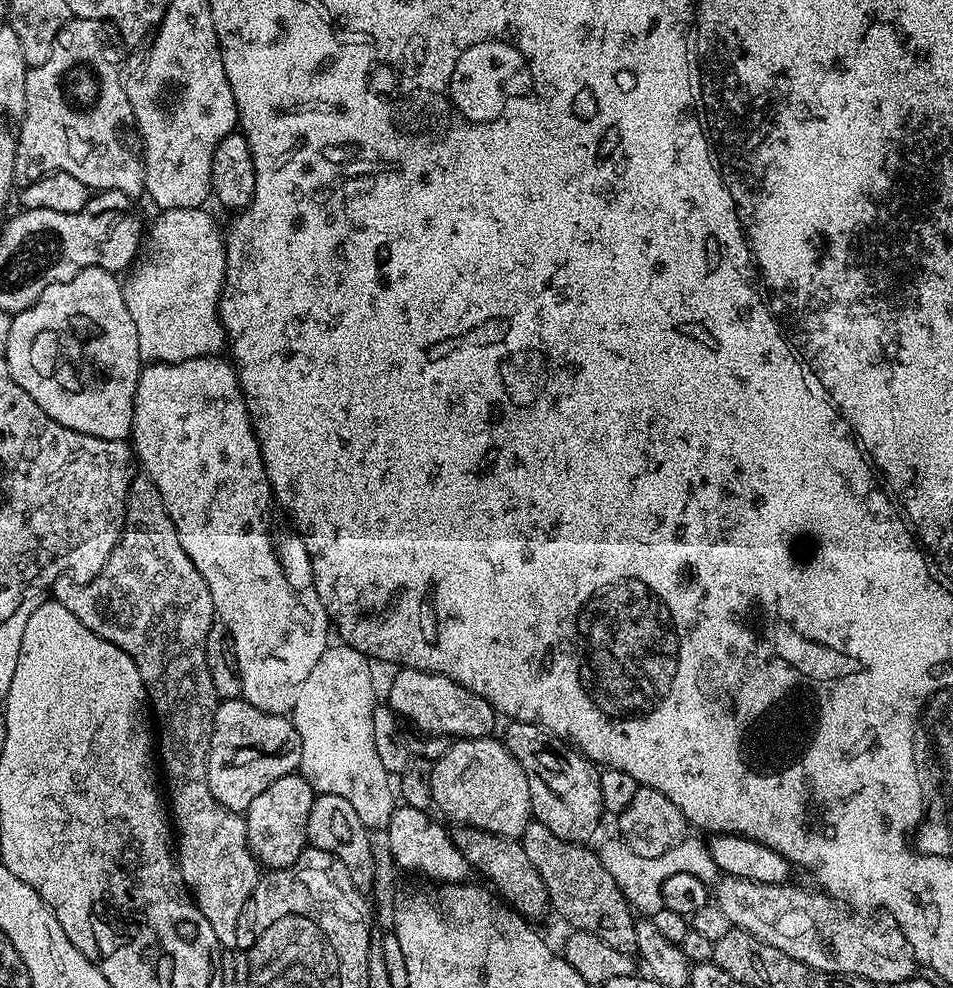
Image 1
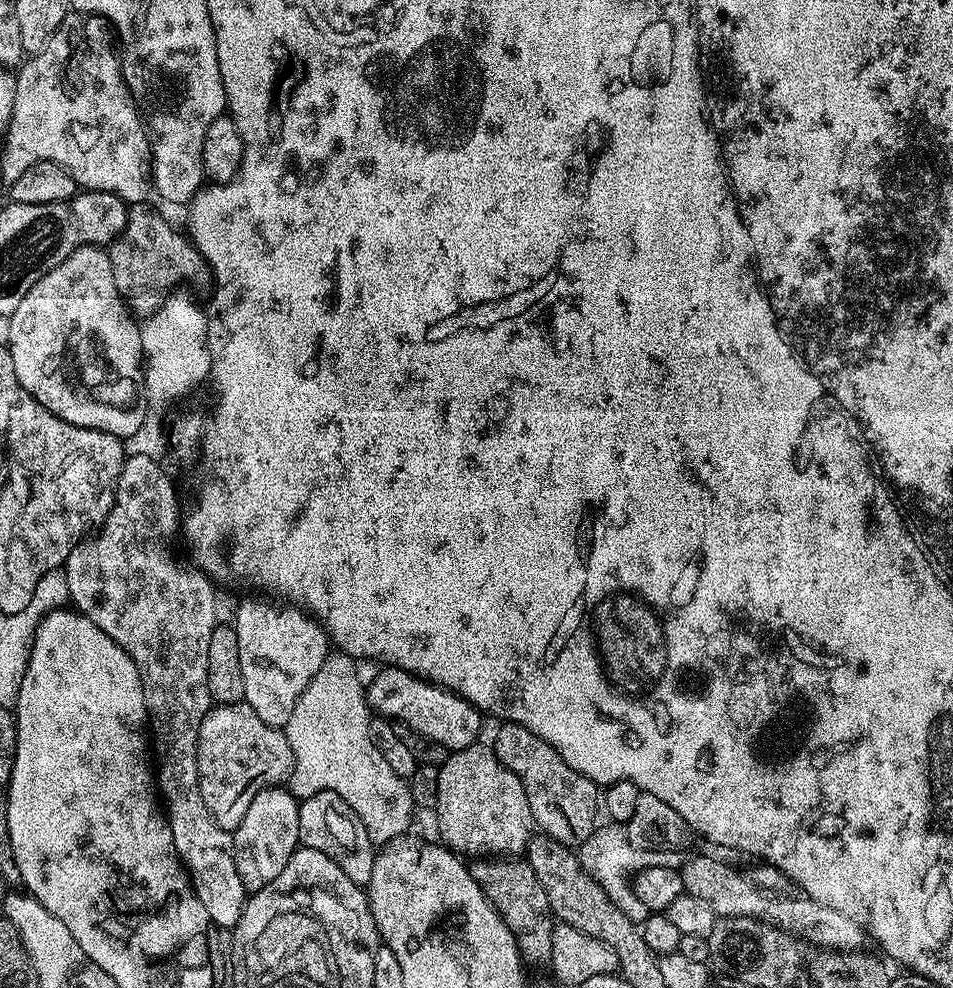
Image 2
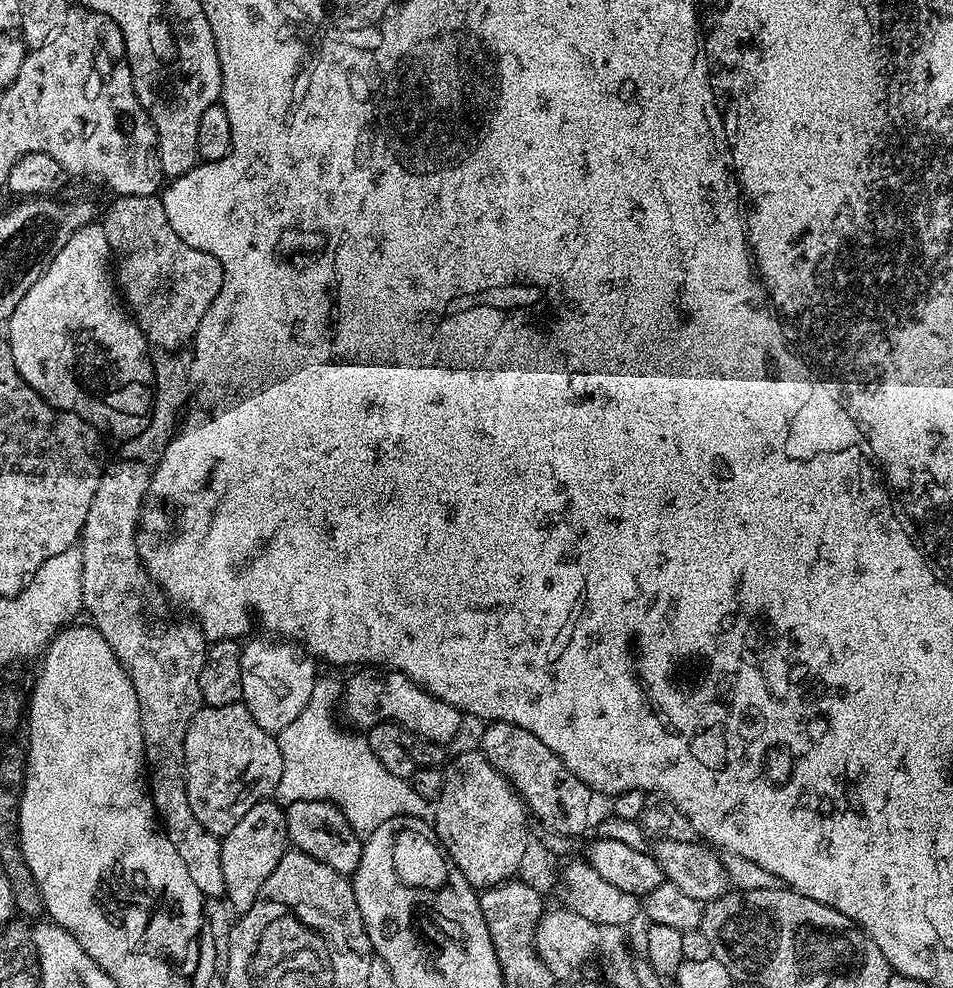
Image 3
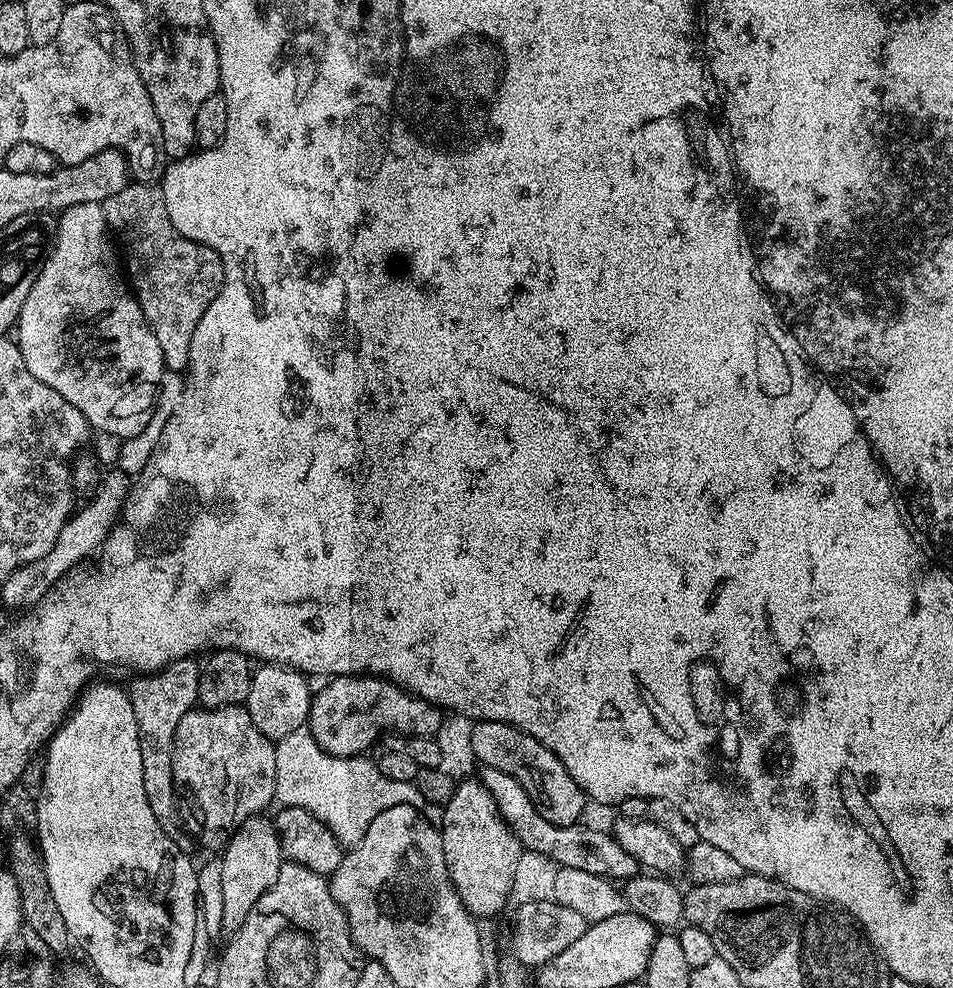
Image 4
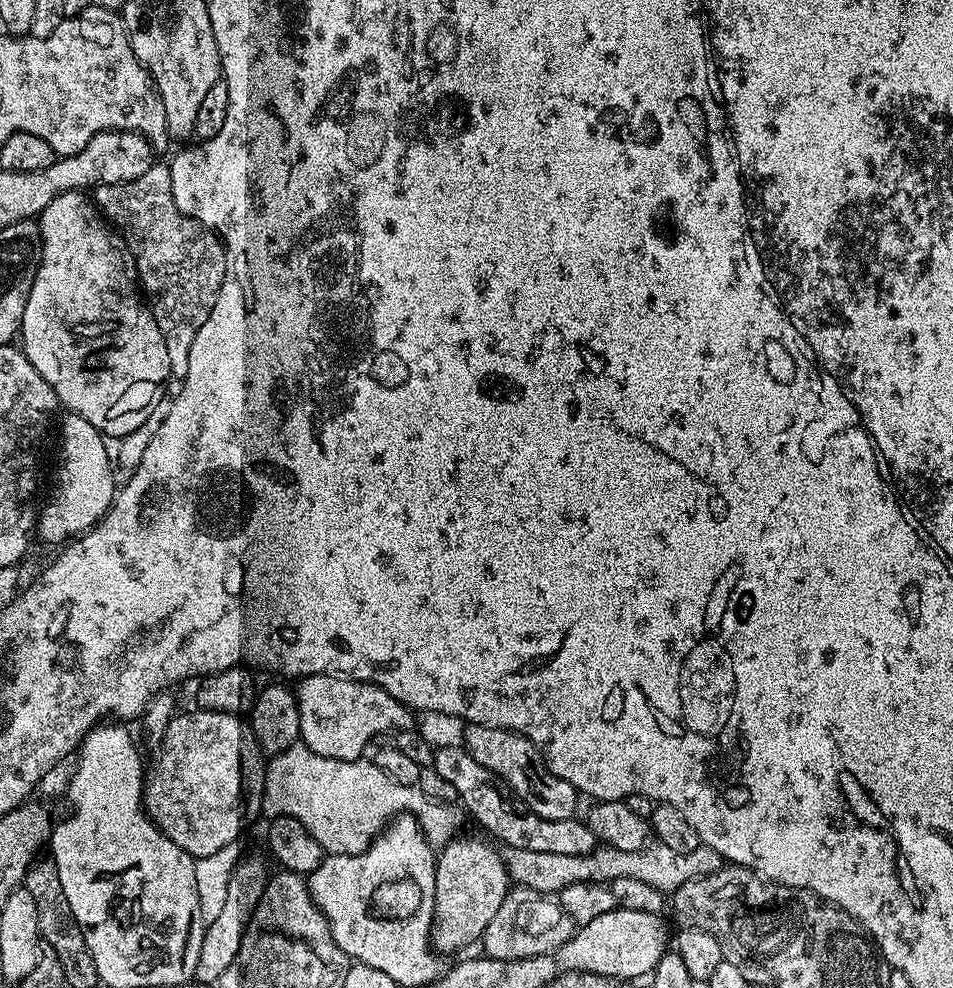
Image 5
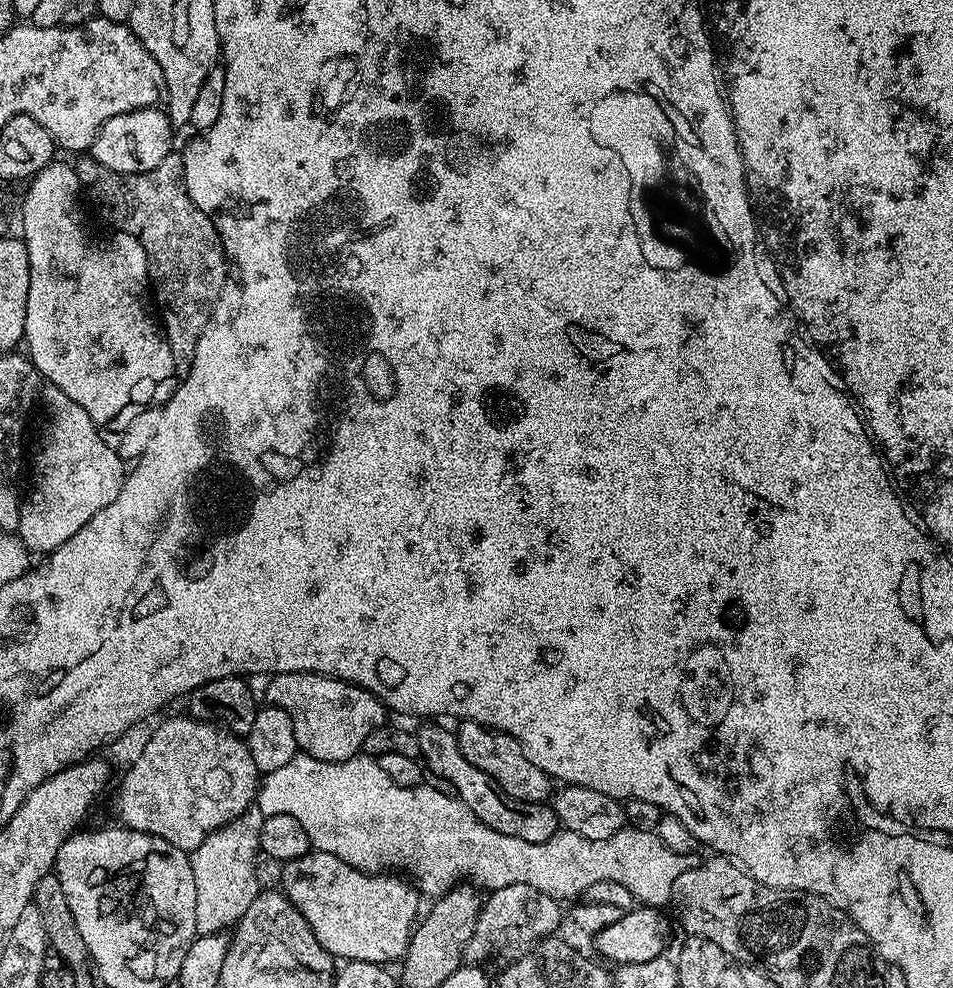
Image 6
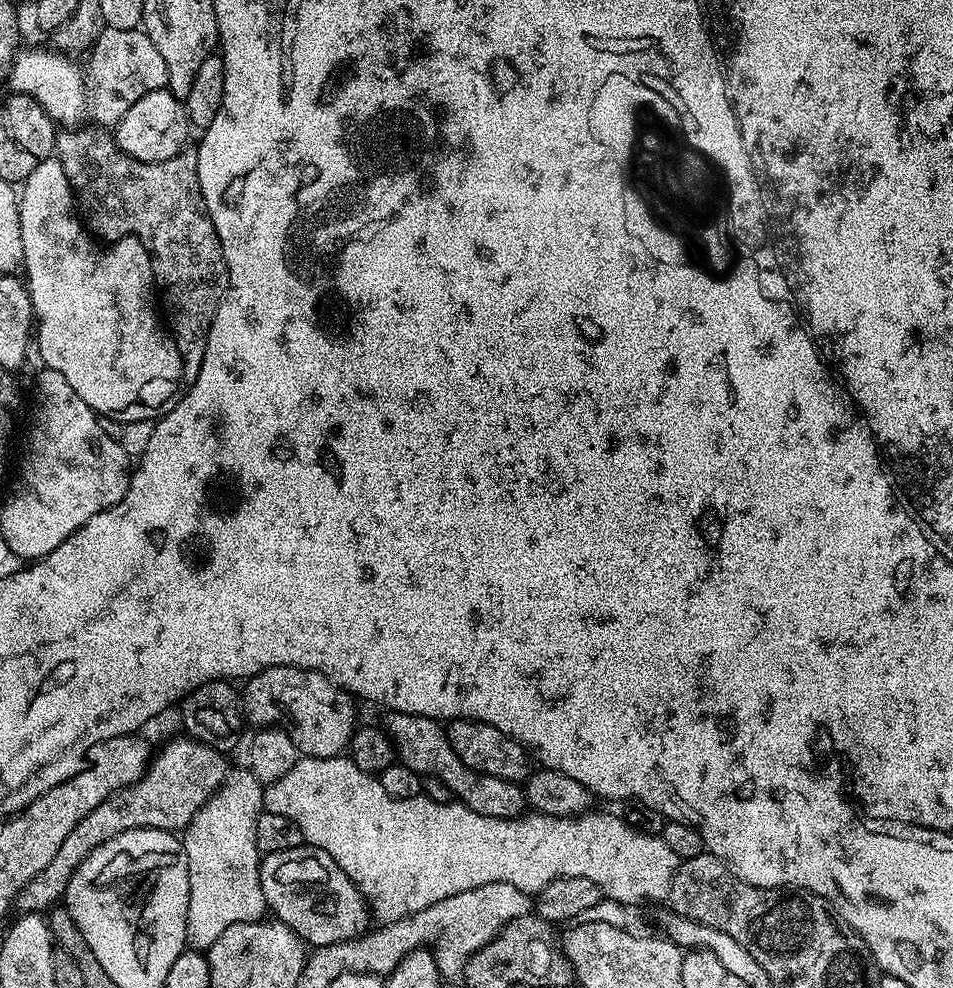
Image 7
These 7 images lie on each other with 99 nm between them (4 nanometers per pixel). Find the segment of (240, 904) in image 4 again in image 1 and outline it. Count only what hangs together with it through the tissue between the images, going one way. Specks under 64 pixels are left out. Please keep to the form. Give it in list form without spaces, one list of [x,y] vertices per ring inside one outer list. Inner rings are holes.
[[[299,774],[283,776],[278,778],[278,782],[270,782],[270,786],[266,786],[266,790],[262,790],[262,794],[250,802],[248,811],[243,813],[248,845],[252,855],[265,869],[288,868],[304,853],[308,844],[310,806],[313,803],[314,793],[310,782]]]

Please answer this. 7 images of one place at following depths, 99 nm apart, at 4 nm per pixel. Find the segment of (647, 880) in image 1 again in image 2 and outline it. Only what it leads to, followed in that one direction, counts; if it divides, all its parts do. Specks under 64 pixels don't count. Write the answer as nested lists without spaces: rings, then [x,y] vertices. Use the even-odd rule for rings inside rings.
[[[608,828],[601,836],[600,833],[593,834],[590,838],[586,838],[586,842],[578,845],[578,855],[586,874],[590,874],[590,878],[594,878],[594,882],[598,882],[602,890],[606,890],[610,902],[614,902],[614,906],[618,906],[618,910],[622,910],[626,918],[630,918],[635,924],[643,925],[650,913],[632,889],[630,877],[637,872],[644,871],[645,868],[669,867],[673,863],[674,856],[670,852],[644,853],[641,848],[633,848],[625,840],[626,836],[623,831],[615,832],[614,829]]]

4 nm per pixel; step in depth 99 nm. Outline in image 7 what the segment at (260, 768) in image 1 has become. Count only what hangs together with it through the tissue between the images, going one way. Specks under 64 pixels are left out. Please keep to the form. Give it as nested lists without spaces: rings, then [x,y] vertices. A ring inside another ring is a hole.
[[[180,734],[177,740],[170,741],[157,756],[155,753],[149,759],[144,769],[144,775],[139,776],[133,784],[127,784],[122,790],[110,794],[110,798],[98,802],[98,806],[94,806],[94,810],[90,810],[90,814],[86,814],[86,818],[82,818],[82,822],[78,822],[78,826],[74,826],[74,830],[70,830],[70,834],[66,834],[62,846],[58,846],[58,854],[54,854],[54,862],[50,862],[50,866],[46,866],[46,870],[38,873],[16,895],[15,907],[20,908],[19,911],[24,914],[44,914],[57,907],[63,901],[65,892],[68,891],[68,883],[74,870],[78,870],[78,866],[91,852],[98,850],[98,846],[110,842],[110,838],[118,838],[118,834],[139,828],[157,828],[173,834],[185,829],[199,808],[215,795],[224,782],[225,776],[230,771],[230,764],[224,760],[227,760],[225,753],[218,752],[216,749],[206,746],[202,741],[191,739],[187,735]]]

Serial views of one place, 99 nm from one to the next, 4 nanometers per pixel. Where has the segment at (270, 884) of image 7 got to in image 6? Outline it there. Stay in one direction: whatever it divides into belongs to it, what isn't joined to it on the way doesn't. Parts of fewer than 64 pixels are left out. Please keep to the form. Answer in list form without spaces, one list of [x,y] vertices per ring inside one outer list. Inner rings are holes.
[[[309,850],[305,856],[297,860],[289,860],[283,865],[284,885],[282,891],[289,902],[306,918],[310,930],[314,930],[314,938],[322,942],[322,946],[337,961],[374,962],[375,964],[391,965],[391,960],[403,961],[404,952],[412,937],[412,930],[418,923],[421,911],[419,891],[407,879],[399,880],[396,874],[373,874],[342,862],[329,852]]]

